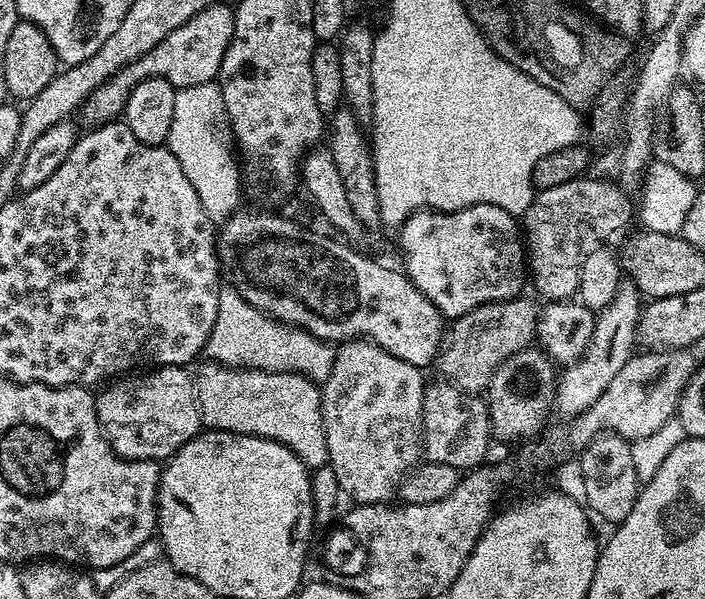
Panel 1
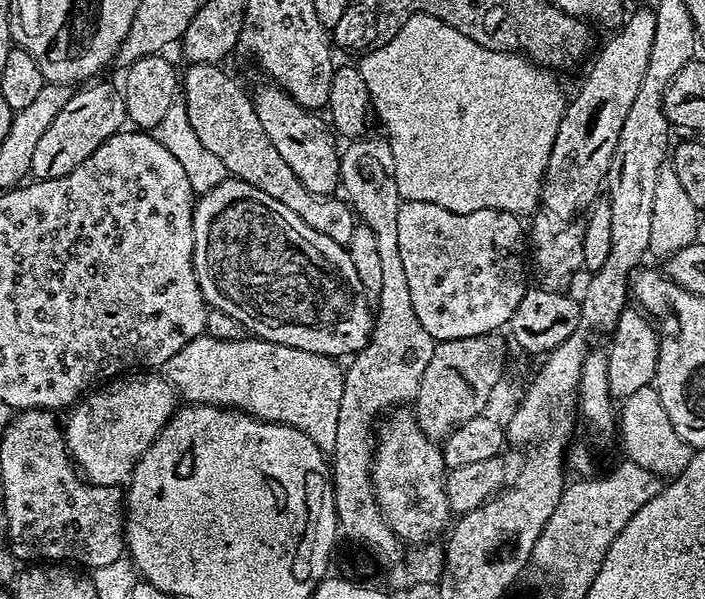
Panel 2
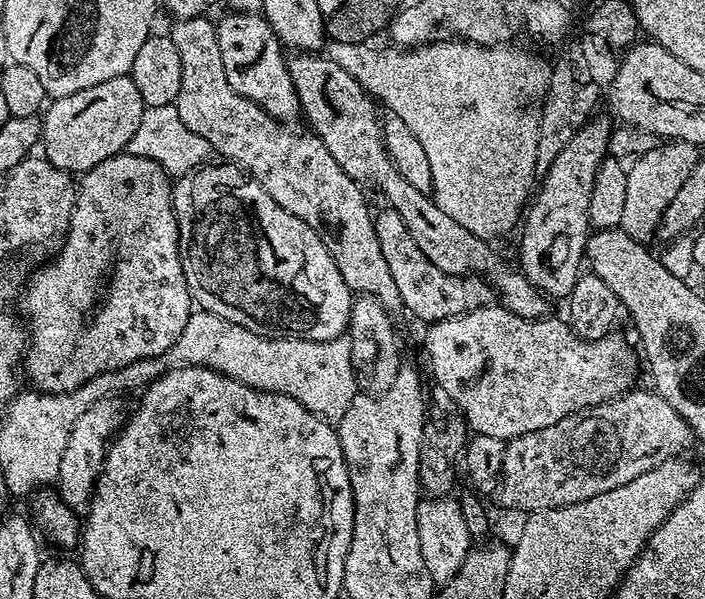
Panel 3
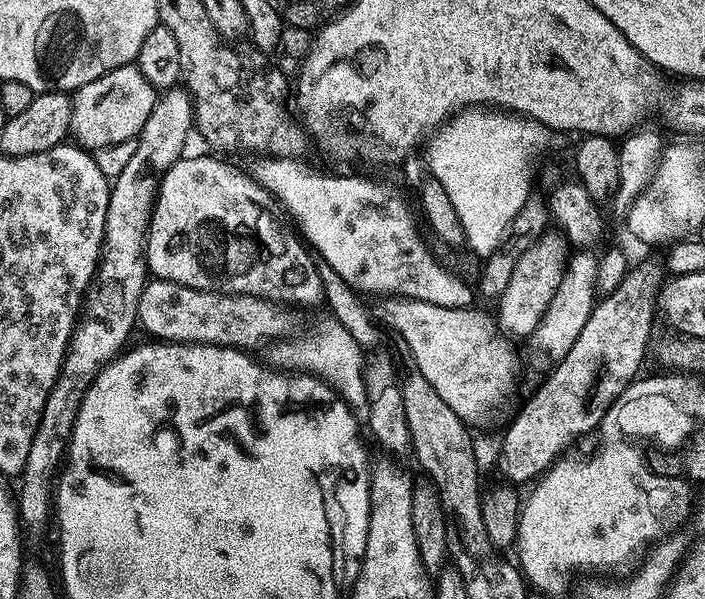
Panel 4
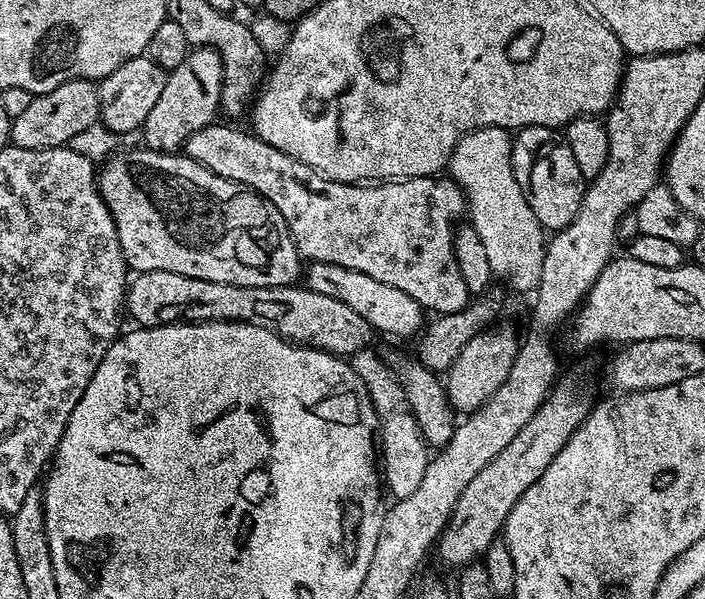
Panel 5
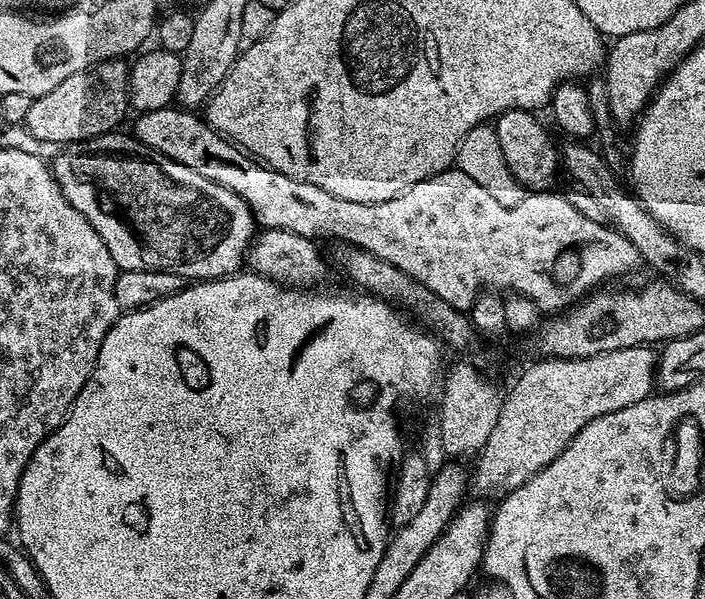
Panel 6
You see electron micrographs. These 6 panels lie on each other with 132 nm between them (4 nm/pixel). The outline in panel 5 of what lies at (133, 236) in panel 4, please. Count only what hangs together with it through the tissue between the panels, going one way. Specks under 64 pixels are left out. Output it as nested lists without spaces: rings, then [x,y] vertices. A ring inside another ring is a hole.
[[[193,47],[182,66],[167,73],[162,95],[158,102],[154,102],[150,114],[146,114],[146,122],[142,129],[143,143],[153,152],[175,153],[184,141],[190,138],[190,134],[196,132],[201,122],[211,121],[212,112],[221,111],[220,91],[223,81],[224,67],[215,48]]]

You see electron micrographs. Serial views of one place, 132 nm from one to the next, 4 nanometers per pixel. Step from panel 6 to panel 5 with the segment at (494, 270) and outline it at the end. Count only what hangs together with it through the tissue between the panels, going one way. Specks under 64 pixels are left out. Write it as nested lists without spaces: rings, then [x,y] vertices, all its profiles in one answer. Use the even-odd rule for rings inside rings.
[[[208,122],[197,127],[196,132],[184,141],[183,155],[222,178],[245,184],[268,199],[278,214],[282,214],[292,241],[305,261],[321,260],[327,264],[346,266],[350,270],[362,270],[362,274],[370,274],[370,278],[378,278],[378,282],[386,282],[386,286],[394,286],[394,290],[410,294],[410,298],[419,301],[421,308],[432,314],[460,312],[470,303],[466,282],[462,282],[462,274],[458,274],[458,262],[454,258],[452,220],[459,221],[466,212],[464,191],[455,180],[409,176],[391,182],[334,182],[318,175],[310,166],[290,158],[285,152],[274,150],[274,146],[257,140],[251,131],[239,132],[236,128],[216,123]]]

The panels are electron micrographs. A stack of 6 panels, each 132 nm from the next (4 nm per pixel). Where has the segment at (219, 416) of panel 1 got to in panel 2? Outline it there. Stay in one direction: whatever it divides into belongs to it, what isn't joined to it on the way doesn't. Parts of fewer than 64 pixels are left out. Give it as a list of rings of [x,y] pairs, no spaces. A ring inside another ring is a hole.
[[[207,334],[194,338],[167,360],[160,369],[164,378],[188,404],[213,404],[219,408],[237,408],[257,420],[294,426],[315,444],[331,454],[338,438],[338,406],[342,406],[344,368],[333,357],[275,344],[269,340],[239,338],[220,340]]]

